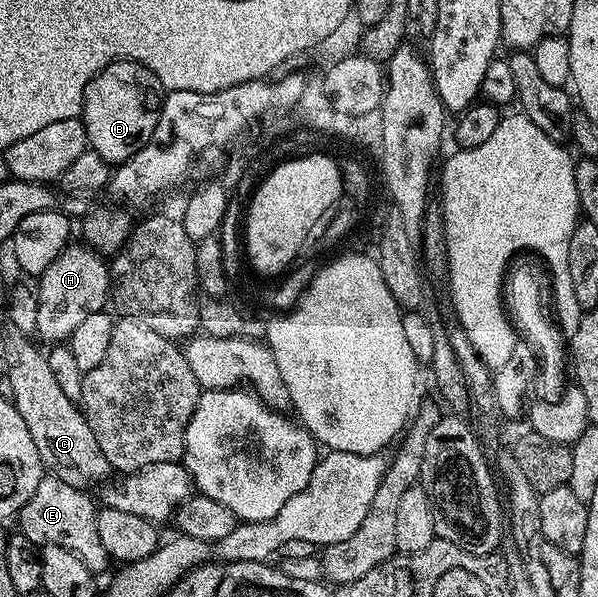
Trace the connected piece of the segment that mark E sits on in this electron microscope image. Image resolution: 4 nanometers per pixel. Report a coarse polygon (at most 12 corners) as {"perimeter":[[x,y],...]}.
{"perimeter":[[43,474],[16,516],[35,547],[76,553],[90,571],[112,560],[83,488]]}

